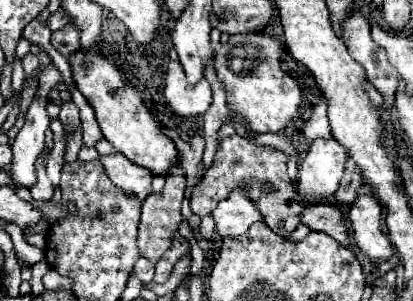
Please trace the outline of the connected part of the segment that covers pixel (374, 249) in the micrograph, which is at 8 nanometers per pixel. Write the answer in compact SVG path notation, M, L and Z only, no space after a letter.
M370 194L358 196L348 212L354 242L370 260L390 258L394 254L390 240L380 232L380 214L380 202L376 202Z

